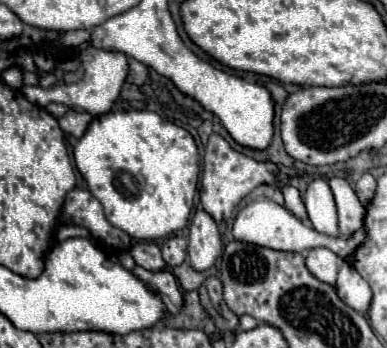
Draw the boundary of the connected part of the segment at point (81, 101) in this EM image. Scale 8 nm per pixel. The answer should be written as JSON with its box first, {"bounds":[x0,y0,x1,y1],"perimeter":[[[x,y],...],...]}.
{"bounds":[22,47,128,115],"perimeter":[[[88,47],[86,51],[82,51],[80,59],[82,59],[82,67],[84,67],[84,77],[76,85],[54,85],[50,89],[42,89],[42,87],[34,85],[34,87],[22,87],[22,93],[26,95],[26,99],[30,99],[32,103],[36,103],[40,107],[46,107],[50,101],[54,101],[54,103],[64,103],[72,109],[82,109],[90,115],[102,115],[102,113],[110,111],[114,101],[120,95],[120,87],[122,87],[126,75],[128,75],[126,57],[118,51],[104,51],[104,49]]]}

